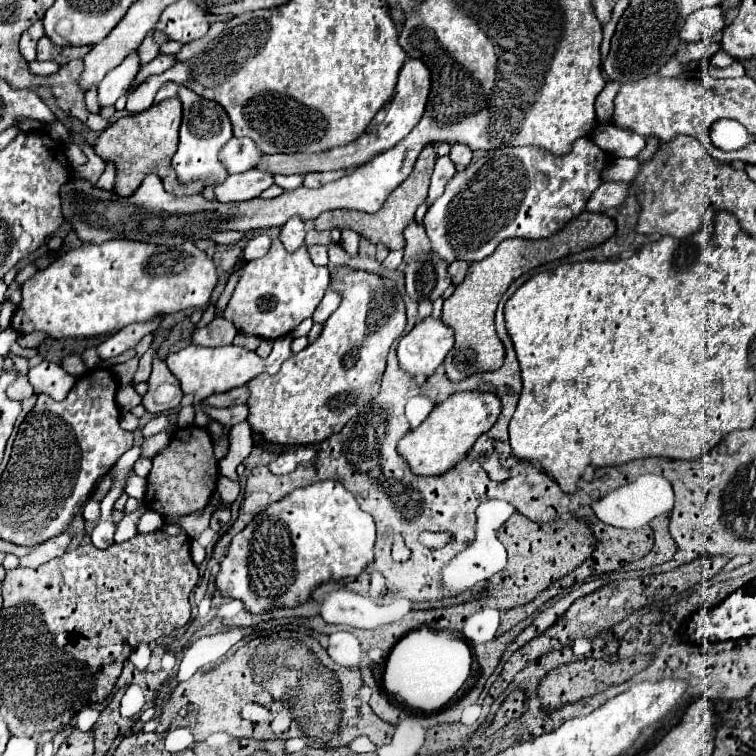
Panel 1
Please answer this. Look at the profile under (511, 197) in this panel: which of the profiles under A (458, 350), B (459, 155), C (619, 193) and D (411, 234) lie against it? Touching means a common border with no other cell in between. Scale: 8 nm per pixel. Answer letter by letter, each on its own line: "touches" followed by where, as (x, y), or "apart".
A: touches (528, 239)
B: touches (467, 165)
C: touches (591, 195)
D: touches (427, 236)

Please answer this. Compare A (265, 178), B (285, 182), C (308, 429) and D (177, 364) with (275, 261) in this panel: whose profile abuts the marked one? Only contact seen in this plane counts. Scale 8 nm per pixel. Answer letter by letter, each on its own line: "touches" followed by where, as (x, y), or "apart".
A: apart
B: apart
C: touches (329, 281)
D: touches (281, 336)

